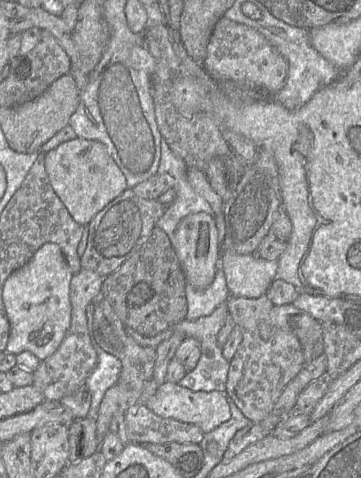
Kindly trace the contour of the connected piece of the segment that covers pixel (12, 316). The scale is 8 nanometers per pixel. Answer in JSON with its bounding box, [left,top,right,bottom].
[2,243,73,361]

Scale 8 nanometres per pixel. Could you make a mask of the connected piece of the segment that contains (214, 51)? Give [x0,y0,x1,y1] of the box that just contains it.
[202,16,289,93]

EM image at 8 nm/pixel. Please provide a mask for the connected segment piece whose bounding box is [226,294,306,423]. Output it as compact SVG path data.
M266 294L258 298L230 295L226 304L242 332L241 344L229 362L226 394L251 423L258 423L269 415L285 387L306 364L303 348L295 334L286 329L279 329L267 340L260 336L258 324L274 306Z

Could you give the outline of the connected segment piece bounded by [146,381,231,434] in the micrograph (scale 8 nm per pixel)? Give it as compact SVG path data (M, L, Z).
M165 381L146 401L146 406L163 418L171 418L198 426L204 434L214 430L231 417L226 395L219 391L192 391L177 383Z

